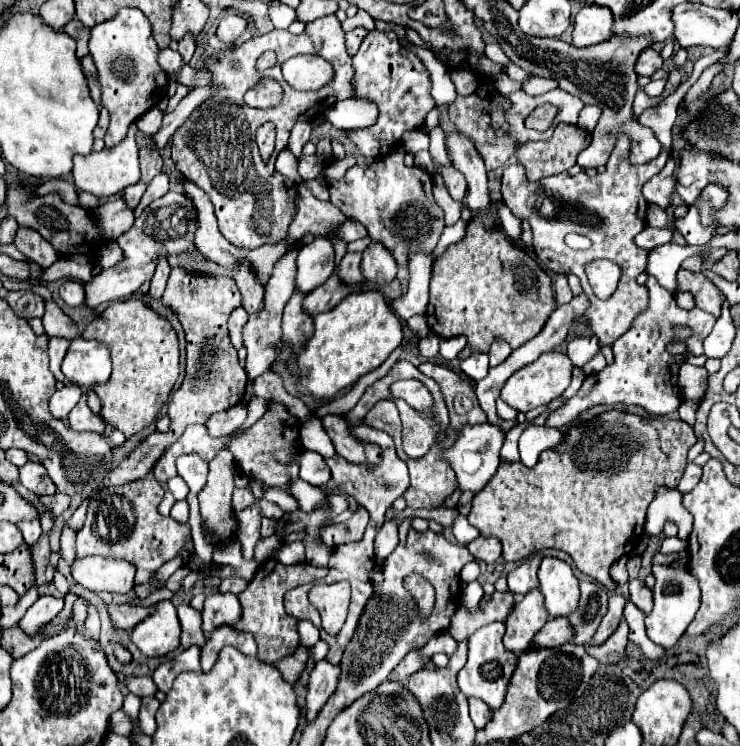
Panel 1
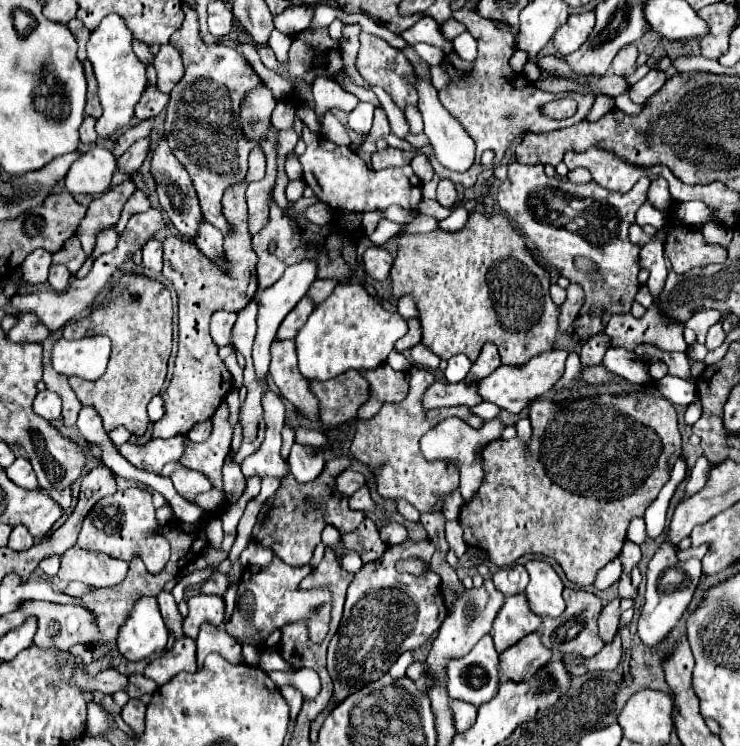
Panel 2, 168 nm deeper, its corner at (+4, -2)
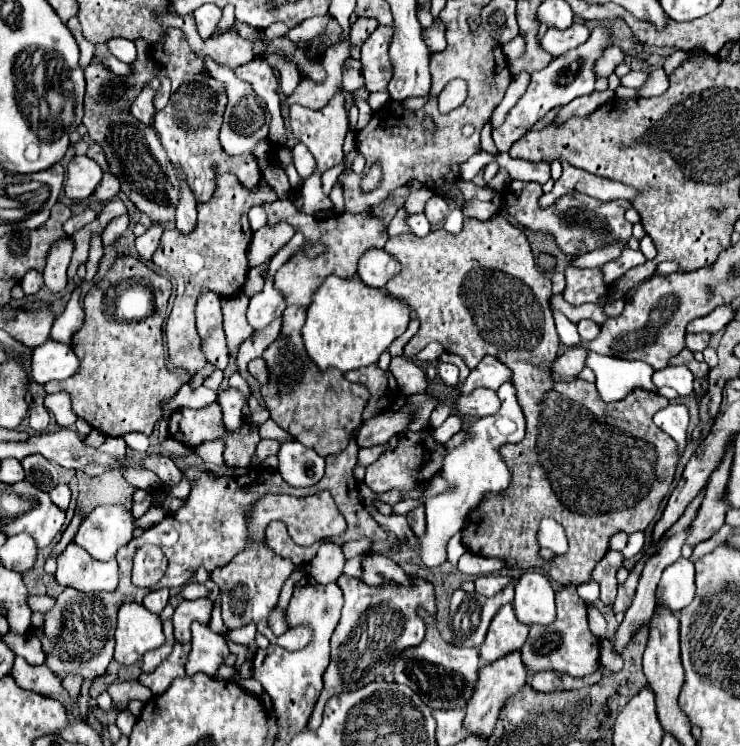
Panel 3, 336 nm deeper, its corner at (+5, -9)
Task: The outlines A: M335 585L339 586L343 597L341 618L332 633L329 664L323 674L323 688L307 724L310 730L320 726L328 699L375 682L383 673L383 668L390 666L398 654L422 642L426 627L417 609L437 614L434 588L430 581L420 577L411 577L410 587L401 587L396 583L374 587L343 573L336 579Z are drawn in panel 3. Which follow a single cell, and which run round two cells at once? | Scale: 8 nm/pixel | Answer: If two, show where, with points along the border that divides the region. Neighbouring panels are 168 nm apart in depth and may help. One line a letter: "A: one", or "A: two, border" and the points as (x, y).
A: one

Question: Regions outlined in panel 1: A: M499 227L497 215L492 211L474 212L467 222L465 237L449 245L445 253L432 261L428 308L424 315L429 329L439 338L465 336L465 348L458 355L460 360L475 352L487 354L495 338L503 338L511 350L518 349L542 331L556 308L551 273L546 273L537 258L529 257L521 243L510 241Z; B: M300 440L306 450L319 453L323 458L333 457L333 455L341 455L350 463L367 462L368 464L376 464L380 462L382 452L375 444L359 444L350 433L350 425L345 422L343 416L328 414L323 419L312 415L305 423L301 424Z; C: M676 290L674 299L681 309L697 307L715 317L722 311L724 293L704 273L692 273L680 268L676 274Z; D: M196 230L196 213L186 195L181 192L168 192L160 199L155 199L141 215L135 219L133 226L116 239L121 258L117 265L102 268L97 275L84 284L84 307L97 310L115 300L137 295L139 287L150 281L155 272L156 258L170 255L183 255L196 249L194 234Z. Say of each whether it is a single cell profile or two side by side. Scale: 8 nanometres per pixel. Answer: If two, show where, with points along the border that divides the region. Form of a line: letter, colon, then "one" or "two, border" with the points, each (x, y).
A: one
B: two, border (322, 419), (322, 428), (336, 454)
C: two, border (677, 291), (686, 291), (693, 298), (696, 306)
D: one

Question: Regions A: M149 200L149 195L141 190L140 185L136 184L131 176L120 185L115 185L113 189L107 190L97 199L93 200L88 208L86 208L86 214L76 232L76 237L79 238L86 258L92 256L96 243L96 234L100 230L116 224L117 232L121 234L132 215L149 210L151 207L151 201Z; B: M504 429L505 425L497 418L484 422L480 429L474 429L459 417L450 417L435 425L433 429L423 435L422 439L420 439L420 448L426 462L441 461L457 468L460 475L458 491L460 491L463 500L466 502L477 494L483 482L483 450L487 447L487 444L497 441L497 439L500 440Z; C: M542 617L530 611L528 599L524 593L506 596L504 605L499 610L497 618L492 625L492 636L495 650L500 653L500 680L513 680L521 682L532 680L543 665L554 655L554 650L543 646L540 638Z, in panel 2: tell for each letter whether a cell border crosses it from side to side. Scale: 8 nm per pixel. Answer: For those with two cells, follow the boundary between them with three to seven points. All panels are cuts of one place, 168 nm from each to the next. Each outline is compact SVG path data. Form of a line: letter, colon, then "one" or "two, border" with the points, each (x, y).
A: two, border (139, 188), (123, 204), (116, 224)
B: one
C: two, border (539, 630), (534, 630), (527, 634), (500, 653)

